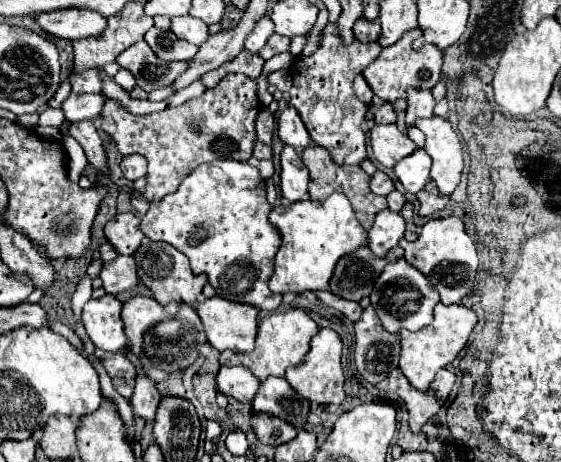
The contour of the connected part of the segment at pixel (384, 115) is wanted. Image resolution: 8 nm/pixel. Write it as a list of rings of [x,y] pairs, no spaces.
[[[385,103],[381,109],[377,109],[373,121],[375,123],[395,123],[395,111],[393,111],[391,103]]]

